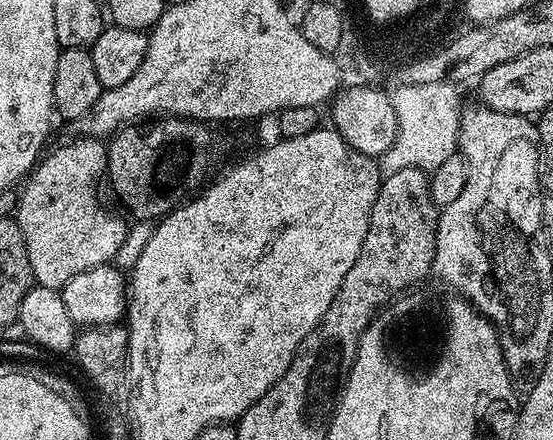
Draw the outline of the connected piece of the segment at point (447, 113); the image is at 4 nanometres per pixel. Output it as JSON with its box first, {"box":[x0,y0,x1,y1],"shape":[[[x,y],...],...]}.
{"box":[379,81,462,177],"shape":[[[444,81],[425,85],[396,85],[392,89],[388,97],[396,113],[398,133],[392,145],[379,158],[379,171],[384,177],[406,168],[432,172],[457,152],[462,112],[459,88]]]}

